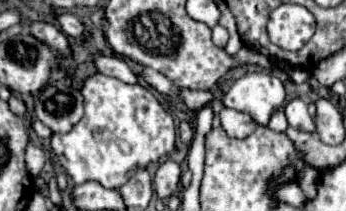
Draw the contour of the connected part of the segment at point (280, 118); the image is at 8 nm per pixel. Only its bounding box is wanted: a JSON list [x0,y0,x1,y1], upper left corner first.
[269,110,287,132]

